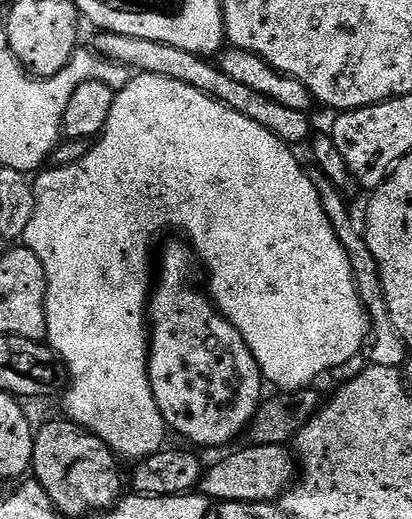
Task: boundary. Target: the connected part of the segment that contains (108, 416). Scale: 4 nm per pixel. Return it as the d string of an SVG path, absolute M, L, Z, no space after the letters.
M142 72L136 73L131 79L128 86L124 86L122 90L116 93L113 100L113 112L109 112L109 120L105 124L103 133L98 138L94 139L93 145L89 153L79 162L69 164L65 168L47 168L42 172L36 173L33 178L33 185L35 187L35 207L33 208L33 220L29 220L29 228L25 228L22 241L32 252L37 256L37 260L41 260L41 268L45 268L45 280L47 281L47 337L46 341L49 345L56 350L59 358L65 365L67 365L67 372L69 375L69 385L62 395L61 401L63 406L67 409L66 417L83 427L85 430L90 430L91 433L97 435L103 443L108 446L120 459L126 460L142 460L159 453L164 449L165 442L163 437L169 434L169 427L164 422L161 412L157 408L157 400L153 396L153 388L151 381L147 375L147 356L149 353L149 295L153 289L153 254L151 258L151 237L154 234L159 234L162 230L167 230L172 226L175 230L183 230L182 237L186 239L192 250L195 251L202 269L205 271L205 286L209 291L209 297L214 302L215 307L220 310L223 315L233 324L233 328L237 328L237 332L241 332L241 336L245 340L245 344L249 348L249 352L253 352L253 356L259 365L259 371L263 373L264 383L270 384L271 382L276 387L274 388L279 392L298 392L306 390L319 377L330 375L333 368L337 368L337 364L345 364L345 360L353 360L353 356L357 356L363 348L363 341L367 338L369 323L367 320L367 309L363 306L363 301L359 299L357 292L357 284L353 276L353 268L349 264L349 256L345 252L345 248L341 244L341 240L337 240L337 232L331 227L330 220L325 216L325 208L321 208L321 200L317 196L317 188L313 184L313 180L308 176L304 163L299 163L295 159L296 152L290 145L283 142L281 139L274 135L273 132L262 127L261 124L255 123L249 119L248 116L243 116L233 108L227 107L223 102L219 102L215 98L203 91L198 91L197 88L191 87L189 84L181 83L180 80L169 80L165 76L157 76L156 74L144 74Z

